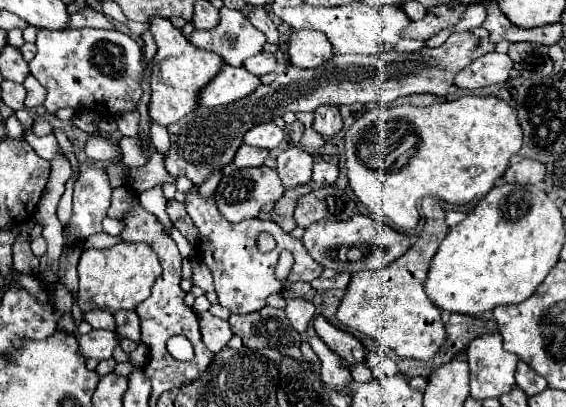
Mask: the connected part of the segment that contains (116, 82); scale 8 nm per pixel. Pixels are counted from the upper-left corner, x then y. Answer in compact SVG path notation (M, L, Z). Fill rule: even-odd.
M114 29L38 31L36 47L38 53L30 61L30 73L48 89L46 111L72 107L74 111L90 109L102 115L122 115L138 109L144 93L144 63L142 49L130 35Z

